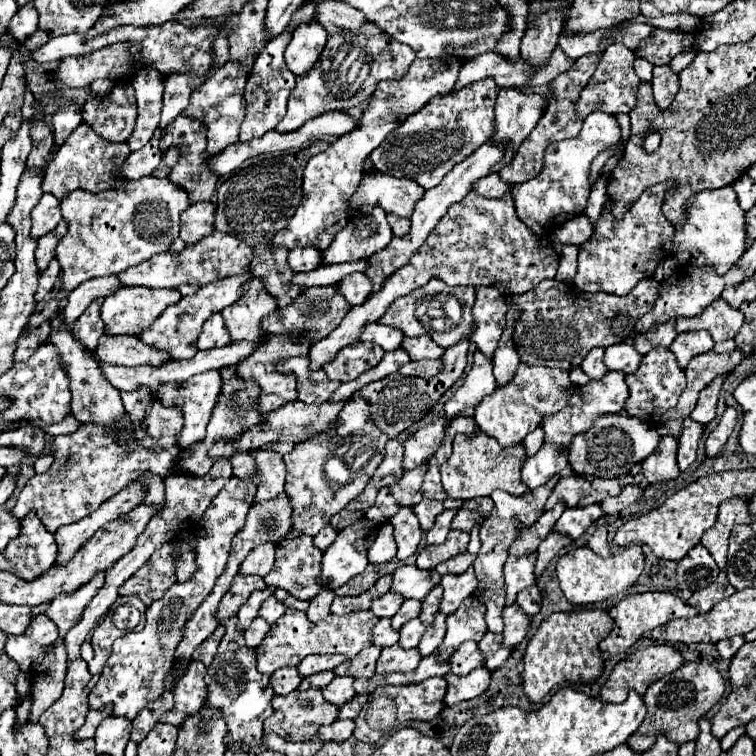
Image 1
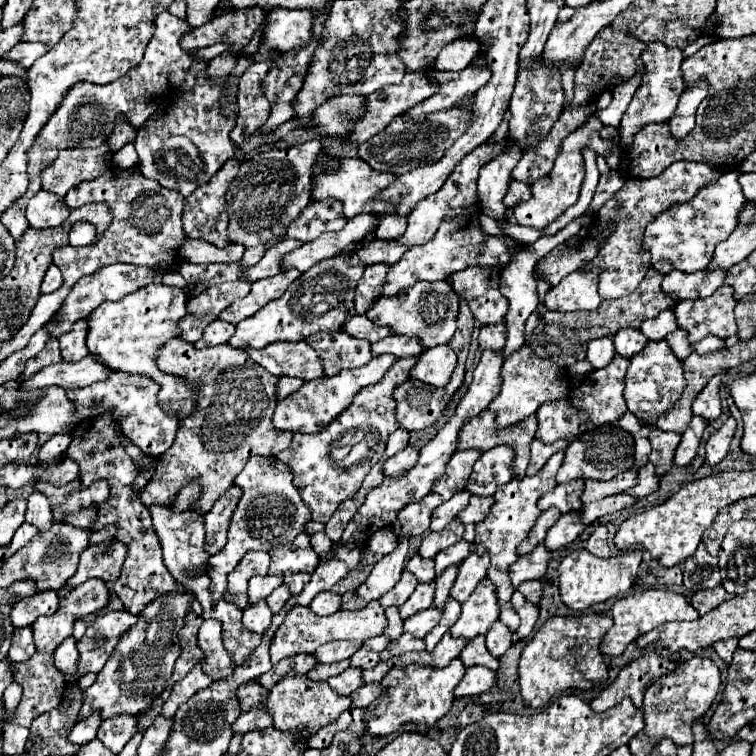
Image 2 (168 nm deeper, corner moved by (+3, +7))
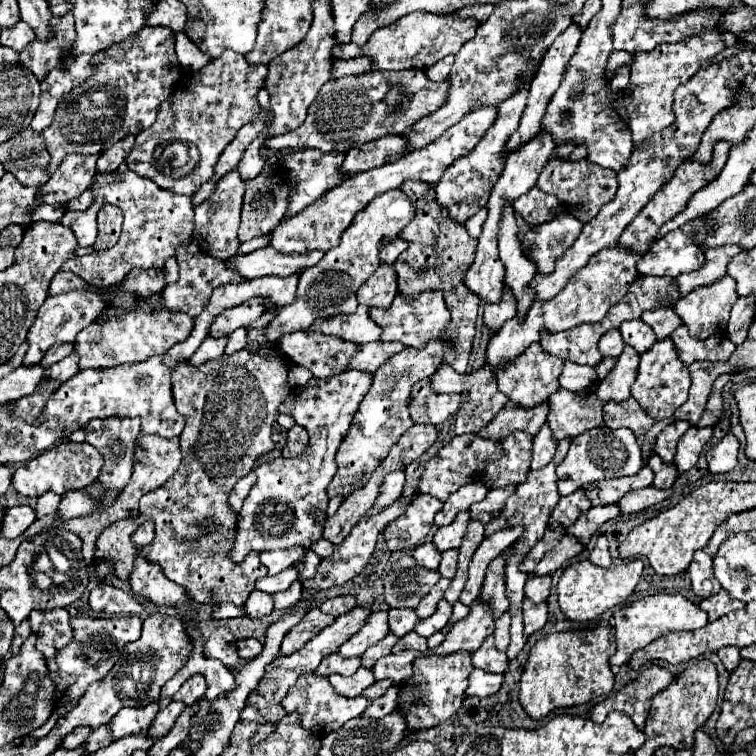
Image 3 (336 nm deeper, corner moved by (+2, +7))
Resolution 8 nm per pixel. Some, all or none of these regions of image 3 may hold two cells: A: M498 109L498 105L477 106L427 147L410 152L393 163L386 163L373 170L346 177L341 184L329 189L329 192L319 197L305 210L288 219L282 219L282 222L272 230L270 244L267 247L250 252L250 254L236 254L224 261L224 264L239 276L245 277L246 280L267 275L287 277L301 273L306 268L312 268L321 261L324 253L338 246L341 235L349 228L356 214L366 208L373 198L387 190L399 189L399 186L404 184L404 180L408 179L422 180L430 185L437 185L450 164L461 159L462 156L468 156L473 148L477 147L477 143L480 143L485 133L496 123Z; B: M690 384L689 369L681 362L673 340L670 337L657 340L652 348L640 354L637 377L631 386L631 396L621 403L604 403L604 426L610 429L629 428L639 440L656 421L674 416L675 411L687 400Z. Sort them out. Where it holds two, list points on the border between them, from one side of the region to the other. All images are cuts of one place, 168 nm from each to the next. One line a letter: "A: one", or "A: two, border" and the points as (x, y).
A: two, border (268, 245), (286, 253), (302, 253), (312, 249), (317, 249), (323, 253)
B: two, border (630, 396), (642, 408), (655, 421)

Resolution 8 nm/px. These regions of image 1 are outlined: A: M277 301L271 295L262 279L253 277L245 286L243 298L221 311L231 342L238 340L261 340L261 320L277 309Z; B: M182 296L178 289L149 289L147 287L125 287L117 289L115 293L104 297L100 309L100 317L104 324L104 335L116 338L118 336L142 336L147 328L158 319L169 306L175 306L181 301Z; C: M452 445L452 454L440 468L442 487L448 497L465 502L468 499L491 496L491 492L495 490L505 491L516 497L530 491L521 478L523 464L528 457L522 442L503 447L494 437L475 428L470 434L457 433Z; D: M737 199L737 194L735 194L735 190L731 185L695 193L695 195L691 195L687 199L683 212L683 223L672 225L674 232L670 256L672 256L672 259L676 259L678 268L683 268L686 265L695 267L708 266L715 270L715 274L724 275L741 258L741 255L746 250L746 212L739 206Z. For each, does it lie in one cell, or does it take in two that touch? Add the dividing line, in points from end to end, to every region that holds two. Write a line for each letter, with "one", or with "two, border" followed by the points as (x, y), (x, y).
A: one
B: one
C: one
D: one

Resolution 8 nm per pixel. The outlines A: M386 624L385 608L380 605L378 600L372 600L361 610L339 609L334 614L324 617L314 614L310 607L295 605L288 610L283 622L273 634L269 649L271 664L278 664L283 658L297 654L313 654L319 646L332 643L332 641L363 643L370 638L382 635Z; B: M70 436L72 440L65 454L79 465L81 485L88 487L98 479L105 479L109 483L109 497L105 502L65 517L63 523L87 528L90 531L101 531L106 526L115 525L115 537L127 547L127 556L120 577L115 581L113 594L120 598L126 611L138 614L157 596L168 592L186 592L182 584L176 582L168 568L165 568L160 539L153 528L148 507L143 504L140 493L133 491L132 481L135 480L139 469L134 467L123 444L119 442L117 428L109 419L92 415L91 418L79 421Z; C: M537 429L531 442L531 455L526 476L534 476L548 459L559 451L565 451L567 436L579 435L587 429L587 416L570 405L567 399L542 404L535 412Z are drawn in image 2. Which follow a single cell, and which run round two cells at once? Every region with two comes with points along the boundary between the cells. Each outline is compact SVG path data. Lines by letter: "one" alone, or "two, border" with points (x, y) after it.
A: one
B: one
C: two, border (535, 439), (537, 438), (546, 443), (552, 443), (556, 439), (565, 439)

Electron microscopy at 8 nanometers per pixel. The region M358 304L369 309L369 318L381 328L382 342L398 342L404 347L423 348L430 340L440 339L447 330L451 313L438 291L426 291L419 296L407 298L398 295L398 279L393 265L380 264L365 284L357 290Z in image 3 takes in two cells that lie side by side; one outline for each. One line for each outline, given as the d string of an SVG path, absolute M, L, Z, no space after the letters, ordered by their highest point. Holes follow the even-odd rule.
M380 264L365 284L357 290L358 304L388 309L398 296L398 279L393 265Z
M426 291L419 296L407 298L404 295L394 296L390 308L368 307L369 318L381 328L382 342L398 342L404 347L423 348L430 340L440 339L447 330L451 313L445 305L443 295L438 291Z

